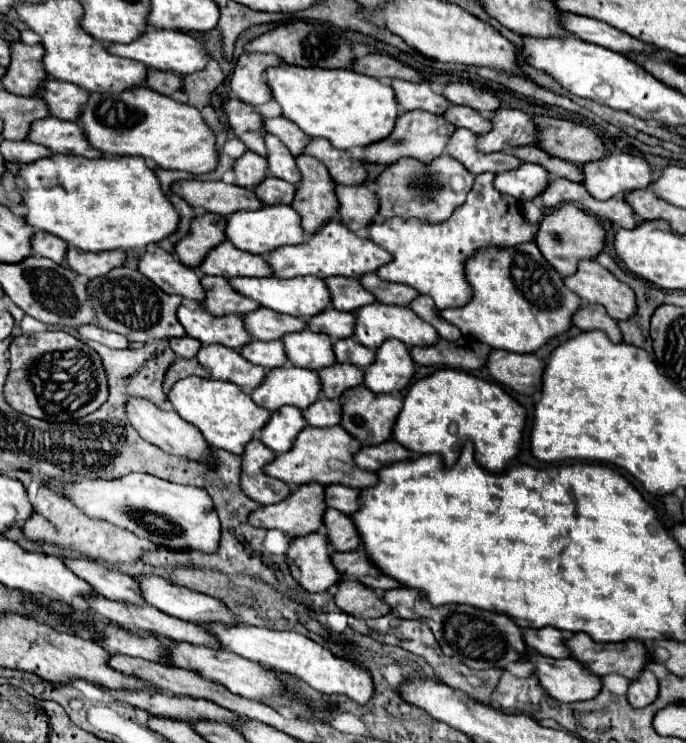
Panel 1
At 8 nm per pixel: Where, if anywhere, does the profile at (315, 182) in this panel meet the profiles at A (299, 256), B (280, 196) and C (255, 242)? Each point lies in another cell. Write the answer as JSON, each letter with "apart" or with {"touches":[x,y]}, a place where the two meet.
{"A":{"touches":[320,227]},"B":{"touches":[293,195]},"C":{"touches":[300,220]}}

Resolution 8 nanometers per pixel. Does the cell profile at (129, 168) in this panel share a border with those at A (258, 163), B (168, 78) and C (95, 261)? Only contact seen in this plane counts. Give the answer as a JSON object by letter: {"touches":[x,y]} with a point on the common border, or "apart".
{"A":"apart","B":"apart","C":{"touches":[96,251]}}

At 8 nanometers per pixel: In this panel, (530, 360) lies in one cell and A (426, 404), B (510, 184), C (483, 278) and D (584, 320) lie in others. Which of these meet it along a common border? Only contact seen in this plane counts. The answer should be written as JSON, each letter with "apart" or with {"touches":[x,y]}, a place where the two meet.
{"A":{"touches":[500,385]},"B":"apart","C":{"touches":[512,351]},"D":"apart"}

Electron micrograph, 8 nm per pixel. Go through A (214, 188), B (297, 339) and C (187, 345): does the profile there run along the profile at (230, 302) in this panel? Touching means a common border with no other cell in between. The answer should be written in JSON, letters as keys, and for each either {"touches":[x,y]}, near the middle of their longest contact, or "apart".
{"A":"apart","B":"apart","C":"apart"}

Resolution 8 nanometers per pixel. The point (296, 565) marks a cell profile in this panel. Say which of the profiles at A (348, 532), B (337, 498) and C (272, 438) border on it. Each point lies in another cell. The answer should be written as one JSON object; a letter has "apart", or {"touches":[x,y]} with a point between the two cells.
{"A":{"touches":[328,541]},"B":"apart","C":"apart"}

